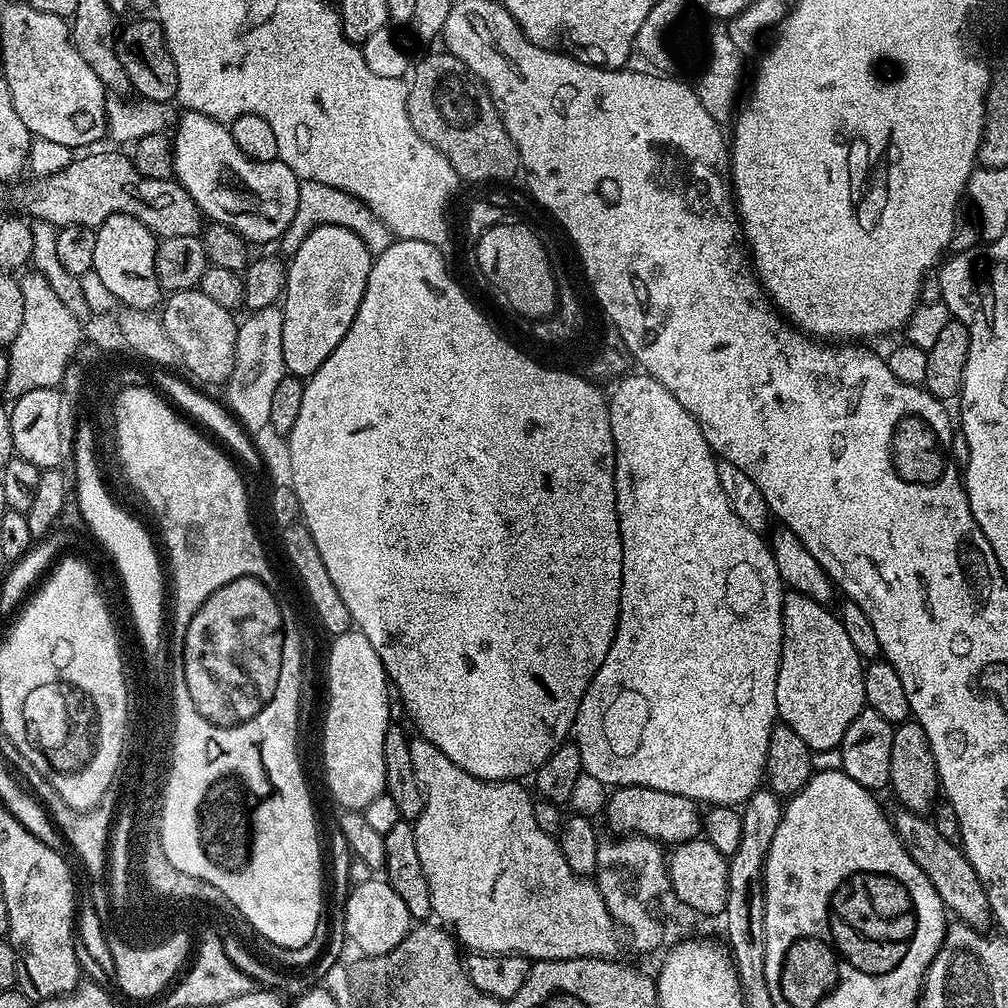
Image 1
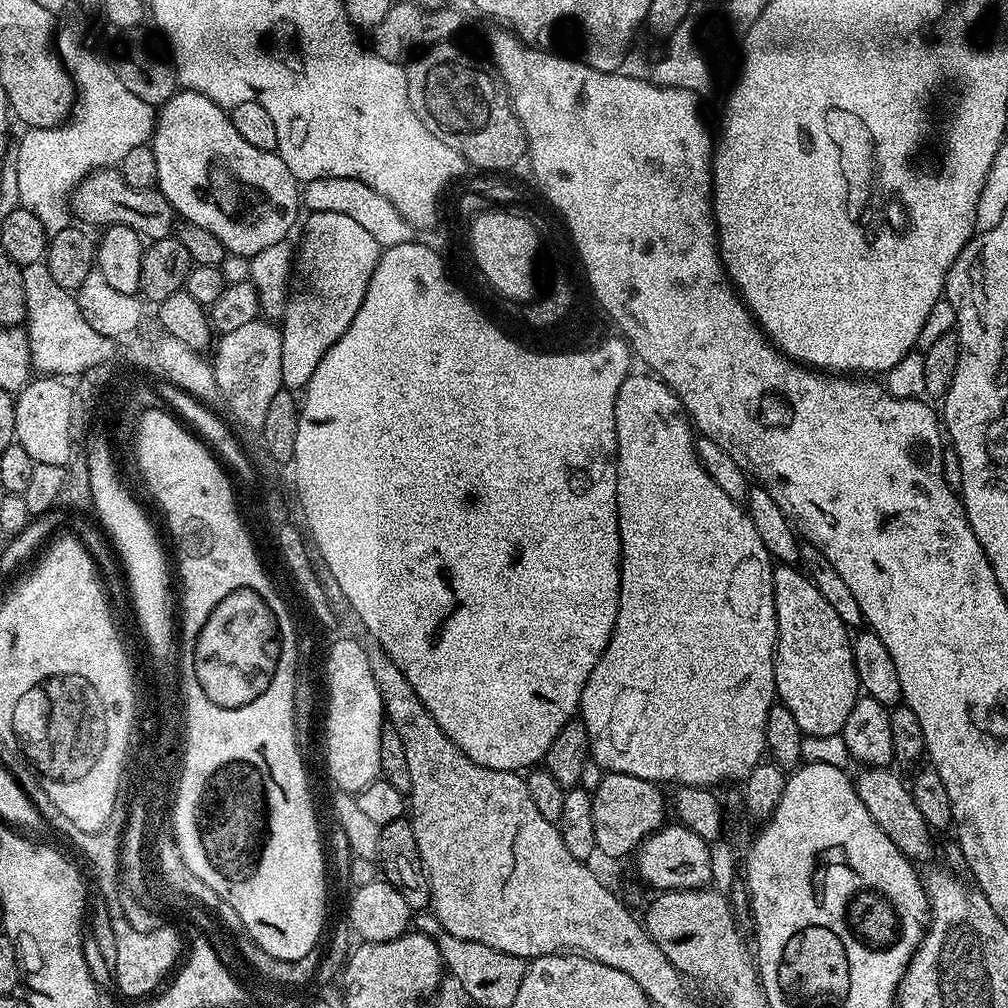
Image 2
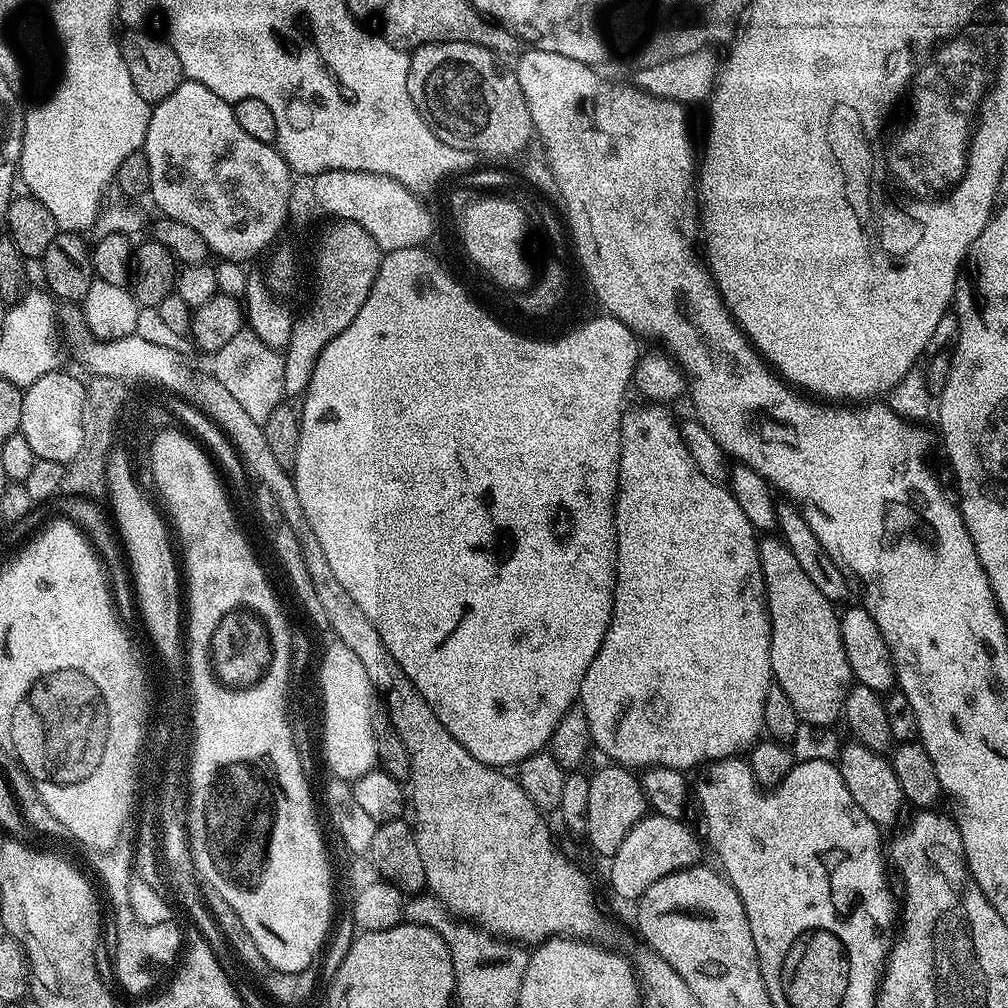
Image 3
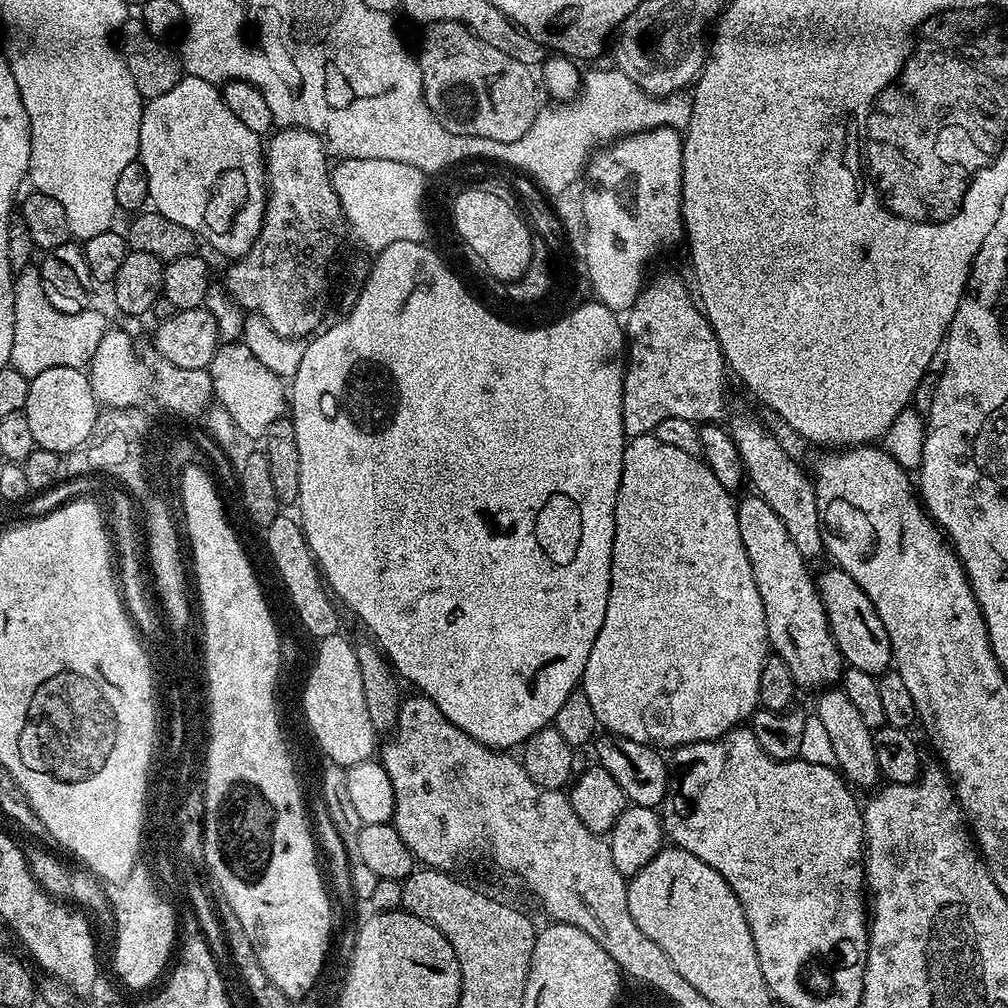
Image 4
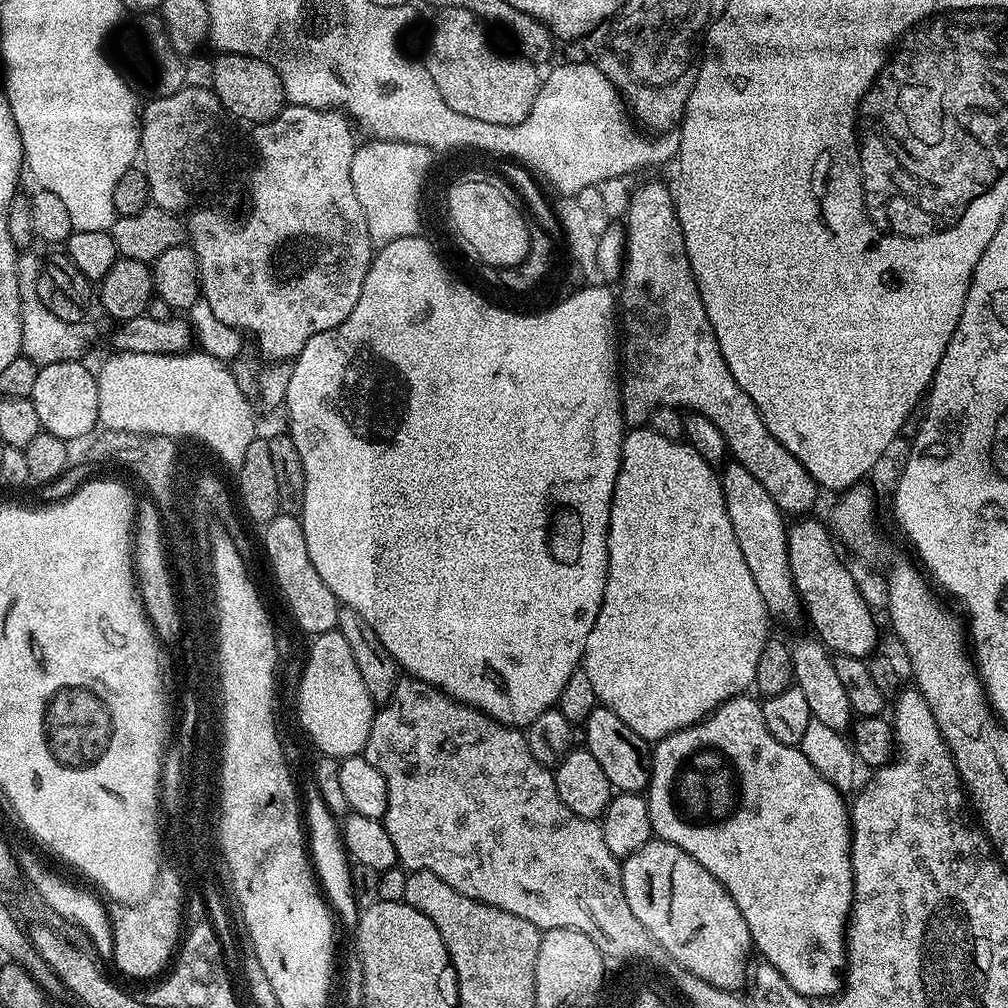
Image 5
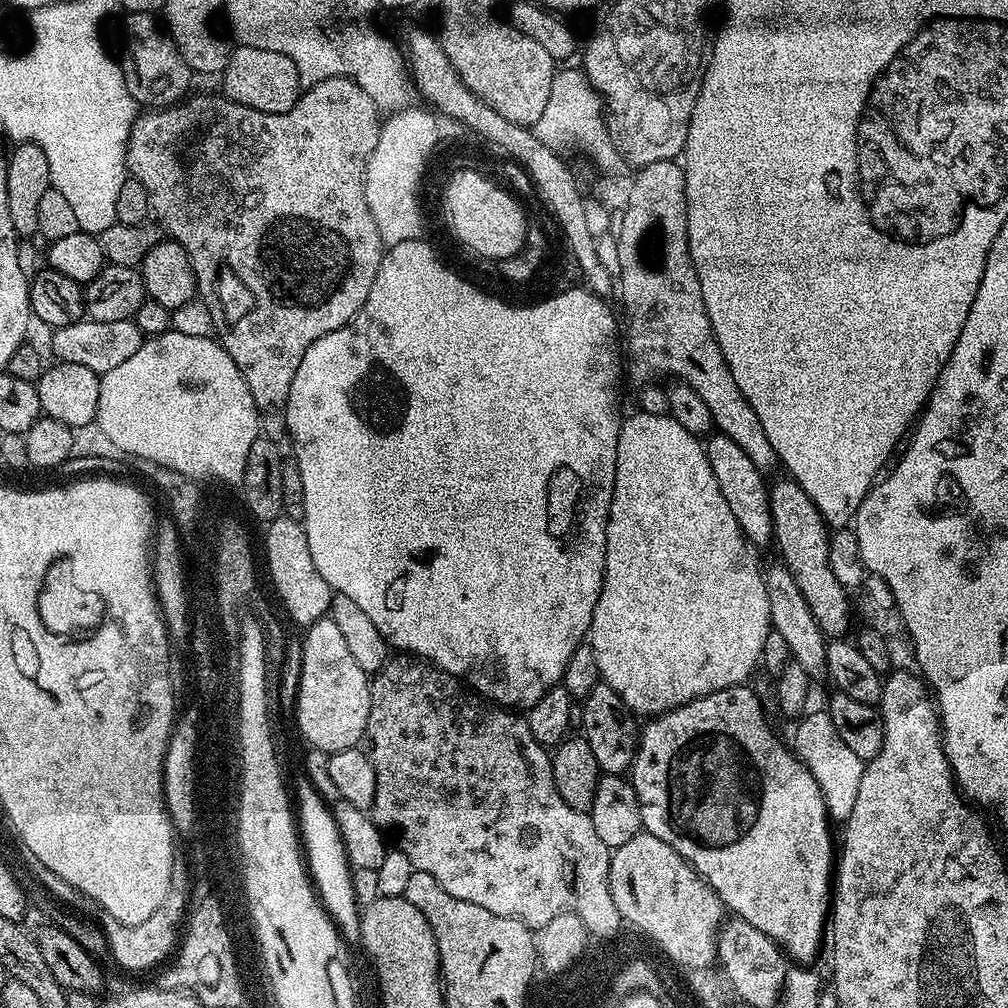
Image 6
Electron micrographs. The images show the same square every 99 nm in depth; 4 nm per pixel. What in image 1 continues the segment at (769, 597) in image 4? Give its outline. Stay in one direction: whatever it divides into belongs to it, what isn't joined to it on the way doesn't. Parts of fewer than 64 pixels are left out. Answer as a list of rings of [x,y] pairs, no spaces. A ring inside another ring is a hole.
[[[789,591],[782,602],[782,654],[778,666],[776,715],[813,752],[839,749],[846,729],[866,707],[864,702],[864,666],[858,650],[842,626],[839,615],[831,607],[808,598],[801,592]]]

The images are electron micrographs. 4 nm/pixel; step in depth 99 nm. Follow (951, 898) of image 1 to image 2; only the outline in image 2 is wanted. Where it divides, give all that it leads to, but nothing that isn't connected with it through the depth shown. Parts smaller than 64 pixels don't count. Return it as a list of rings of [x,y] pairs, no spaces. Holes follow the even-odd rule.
[[[891,767],[887,768],[864,768],[860,773],[855,773],[854,783],[858,798],[862,798],[862,806],[870,810],[870,818],[882,826],[886,838],[902,850],[902,854],[913,862],[928,860],[932,856],[933,829],[928,827],[926,818],[922,818],[922,810],[914,802],[909,785],[904,784],[892,773]]]

